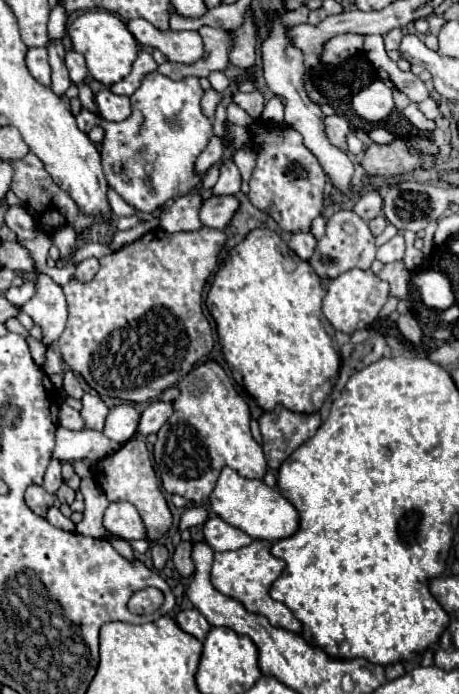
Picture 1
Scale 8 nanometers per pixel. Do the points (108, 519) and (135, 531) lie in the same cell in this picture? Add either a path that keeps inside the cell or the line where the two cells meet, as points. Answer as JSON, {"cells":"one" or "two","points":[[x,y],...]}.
{"cells":"one","points":[[119,527]]}

